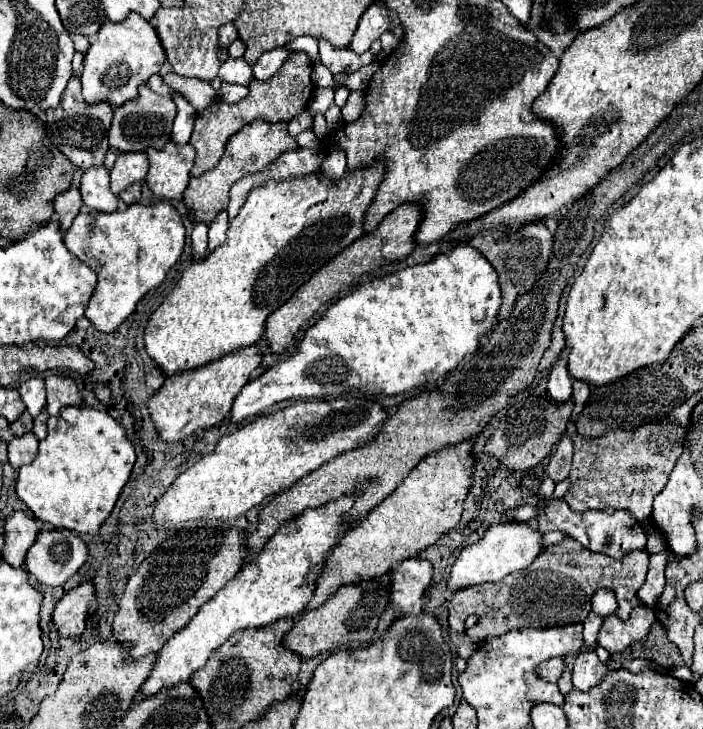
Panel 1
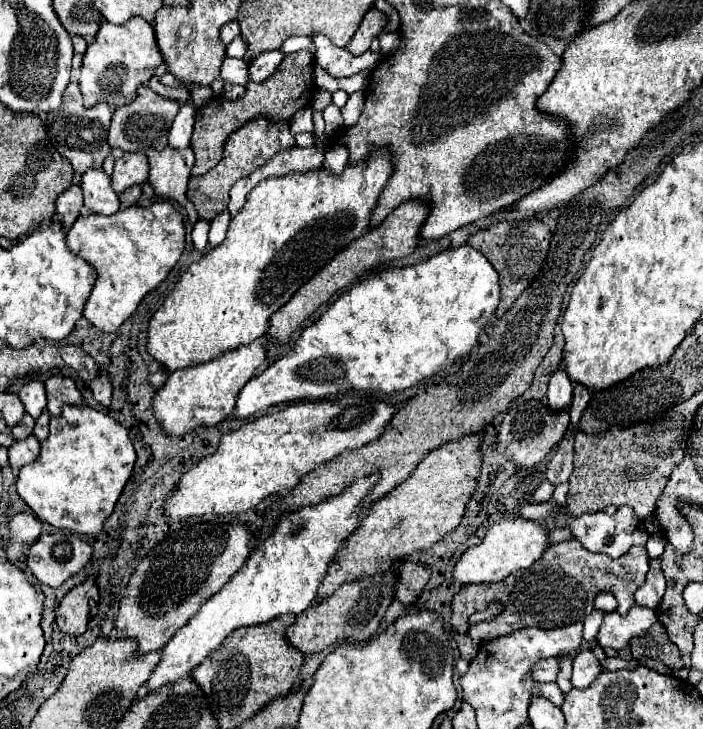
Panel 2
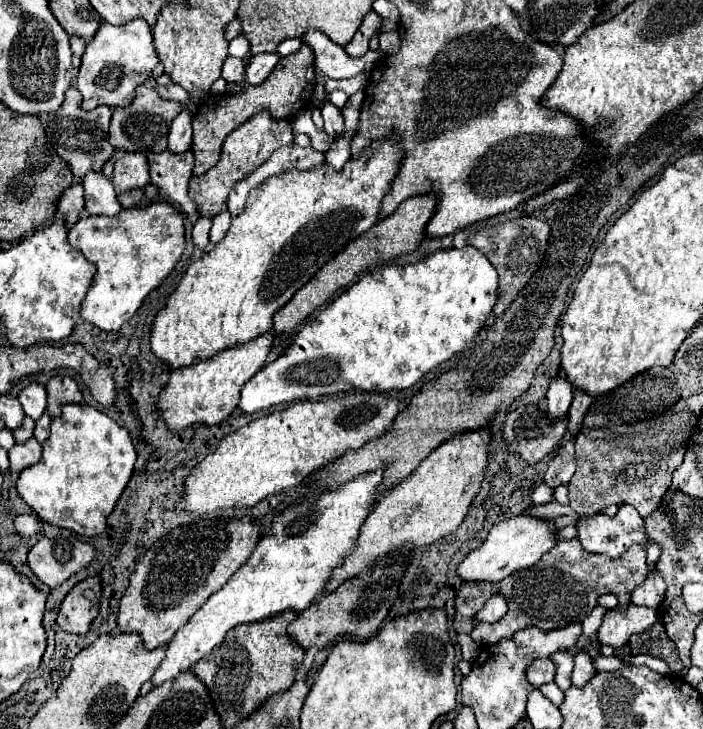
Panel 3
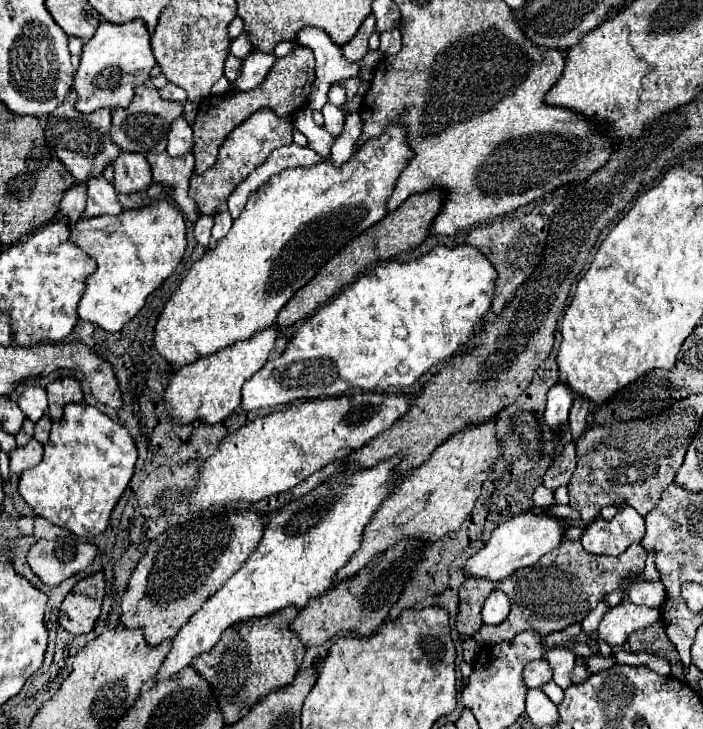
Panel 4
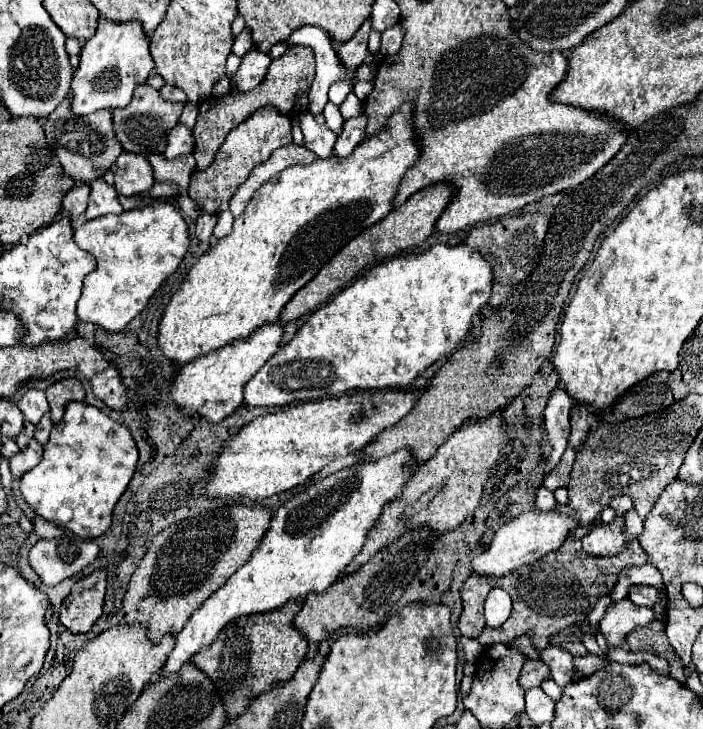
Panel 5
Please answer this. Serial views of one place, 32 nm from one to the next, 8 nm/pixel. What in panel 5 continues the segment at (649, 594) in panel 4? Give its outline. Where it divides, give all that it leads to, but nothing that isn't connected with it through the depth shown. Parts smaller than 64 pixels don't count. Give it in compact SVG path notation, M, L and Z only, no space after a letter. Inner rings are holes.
M634 584L628 590L628 598L638 606L654 606L660 600L660 590L656 586Z

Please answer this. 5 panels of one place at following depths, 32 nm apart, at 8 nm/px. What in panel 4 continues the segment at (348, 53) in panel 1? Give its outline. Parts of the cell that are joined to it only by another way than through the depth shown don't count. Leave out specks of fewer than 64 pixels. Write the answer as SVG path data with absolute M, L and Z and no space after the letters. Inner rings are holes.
M304 28L302 32L296 34L296 42L300 42L302 46L312 48L314 56L316 56L316 66L318 66L318 80L314 82L312 88L312 96L310 96L310 108L312 110L322 110L322 106L328 102L328 88L330 82L338 82L338 80L346 80L352 76L358 76L362 66L374 68L382 54L378 50L370 50L362 60L358 62L348 62L346 56L342 56L342 48L336 46L328 34L324 34L318 28Z

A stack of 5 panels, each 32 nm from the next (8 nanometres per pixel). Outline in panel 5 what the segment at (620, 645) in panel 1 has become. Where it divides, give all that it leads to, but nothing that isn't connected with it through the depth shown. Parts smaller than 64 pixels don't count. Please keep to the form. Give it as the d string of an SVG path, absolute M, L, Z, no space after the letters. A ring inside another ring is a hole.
M628 598L610 604L604 618L598 624L598 630L604 634L610 646L618 646L626 640L626 636L642 626L648 626L656 620L656 614L652 608L636 606Z

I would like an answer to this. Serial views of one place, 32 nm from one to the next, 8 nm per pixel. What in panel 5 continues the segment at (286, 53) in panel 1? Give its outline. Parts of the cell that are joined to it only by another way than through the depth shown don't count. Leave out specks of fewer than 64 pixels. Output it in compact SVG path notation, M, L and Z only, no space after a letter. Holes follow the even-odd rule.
M250 50L242 58L242 64L240 64L238 72L234 74L232 86L240 92L248 92L248 90L256 88L264 80L270 64L272 64L272 56L268 56L260 50Z

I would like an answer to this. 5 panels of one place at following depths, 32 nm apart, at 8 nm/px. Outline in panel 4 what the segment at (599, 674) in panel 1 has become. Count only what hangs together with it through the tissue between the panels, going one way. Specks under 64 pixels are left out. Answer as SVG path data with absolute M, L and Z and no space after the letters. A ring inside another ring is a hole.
M576 656L576 666L574 666L574 672L572 672L572 682L574 682L574 684L582 684L582 682L586 682L590 676L592 676L592 672L590 672L590 668L588 668L586 656Z

